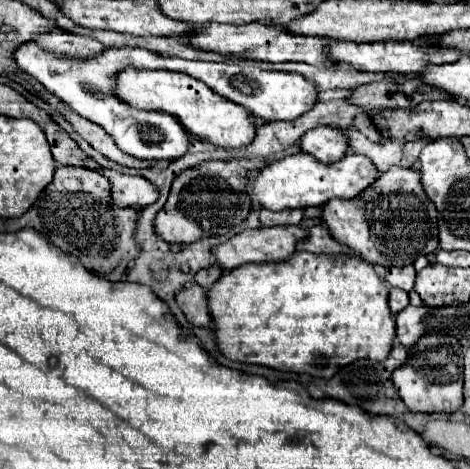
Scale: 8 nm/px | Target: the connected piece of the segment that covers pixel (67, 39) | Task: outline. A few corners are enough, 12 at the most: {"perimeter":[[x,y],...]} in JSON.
{"perimeter":[[61,29],[35,41],[47,53],[79,61],[97,57],[105,45]]}

